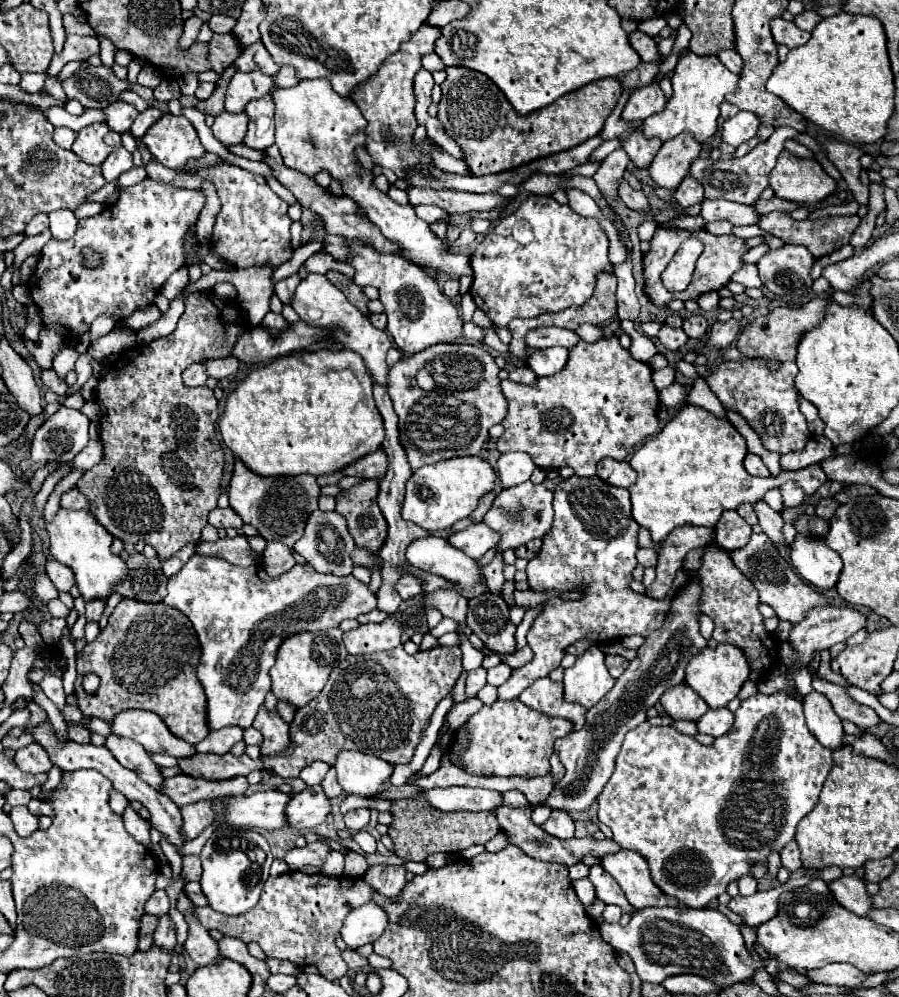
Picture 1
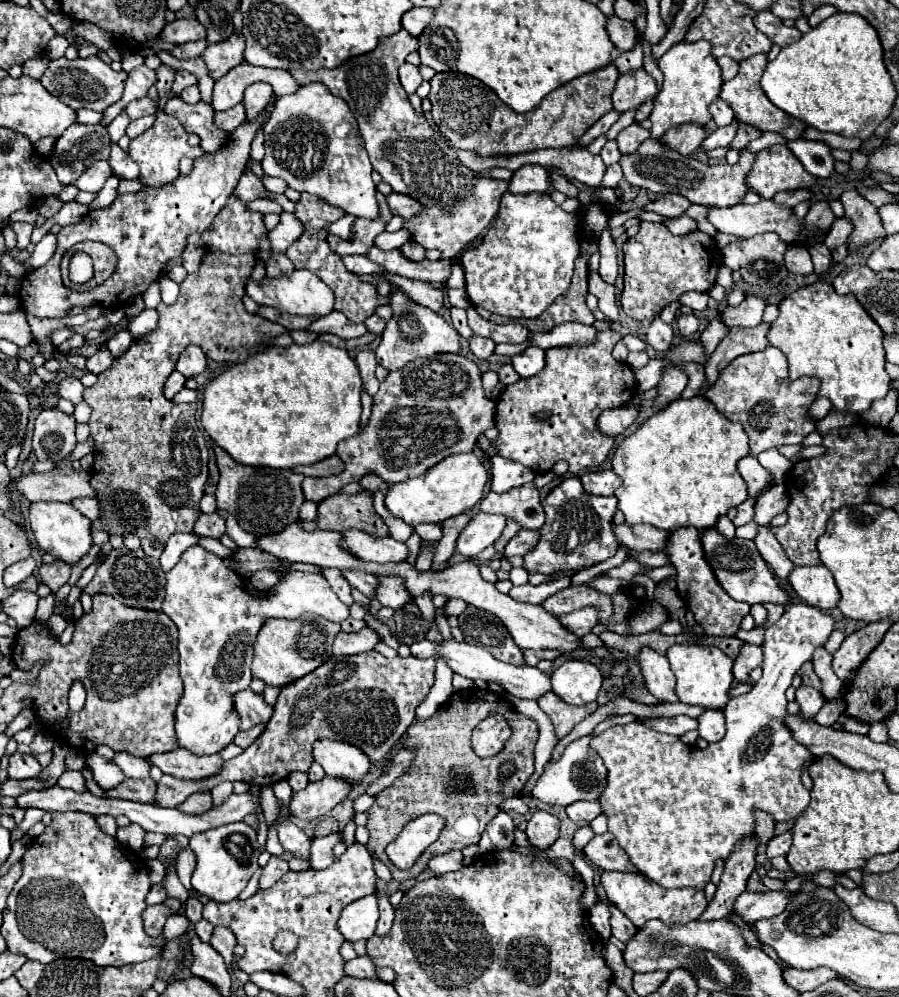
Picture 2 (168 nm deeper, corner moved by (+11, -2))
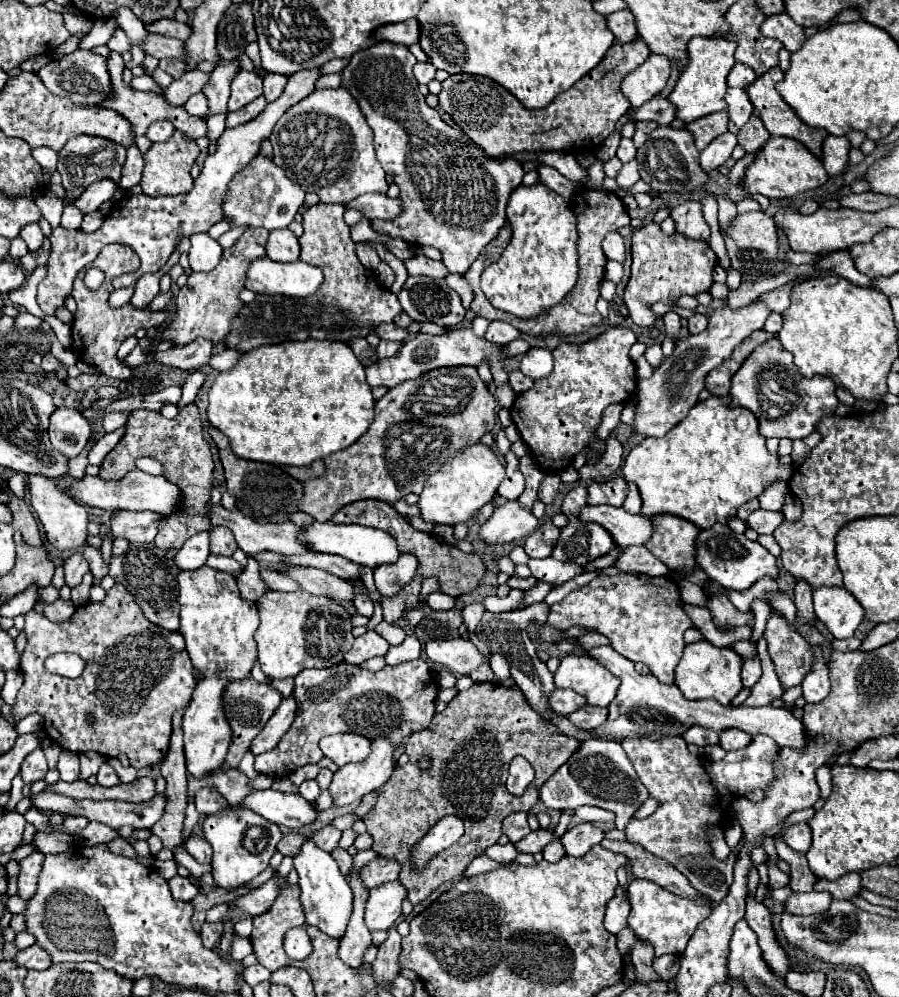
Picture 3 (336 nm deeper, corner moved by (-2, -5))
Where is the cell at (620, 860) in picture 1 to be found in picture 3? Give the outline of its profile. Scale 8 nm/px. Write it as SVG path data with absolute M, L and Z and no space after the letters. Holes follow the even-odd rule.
M633 879L627 891L629 891L629 903L631 903L629 925L635 931L637 939L649 941L655 947L657 957L665 953L679 955L681 951L685 951L685 945L693 935L695 927L713 911L713 901L707 897L683 899L675 893L669 893L667 889L661 889L657 883L645 881L645 879Z

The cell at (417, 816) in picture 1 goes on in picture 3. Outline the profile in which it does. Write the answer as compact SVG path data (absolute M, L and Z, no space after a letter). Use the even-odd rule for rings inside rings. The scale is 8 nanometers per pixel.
M463 675L457 679L457 691L461 693L457 693L441 713L435 713L427 729L417 731L417 735L407 739L405 753L409 763L405 767L395 767L391 779L379 789L381 793L375 807L363 817L367 833L375 839L373 851L401 863L399 881L405 885L413 905L423 901L441 883L459 877L485 847L495 845L503 833L503 819L517 811L527 813L537 803L541 785L569 759L569 753L579 747L577 739L565 737L551 721L541 719L517 687L475 683L471 677ZM515 755L523 755L535 767L535 781L521 797L515 797L505 789L509 761ZM421 759L429 759L431 765L421 769ZM449 813L463 819L465 835L439 853L425 871L413 873L409 869L409 849L437 819Z

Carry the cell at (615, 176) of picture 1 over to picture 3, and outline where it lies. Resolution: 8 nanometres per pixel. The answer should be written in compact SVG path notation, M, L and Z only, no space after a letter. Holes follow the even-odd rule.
M621 137L621 143L619 143L619 147L617 147L617 157L619 157L619 161L621 161L621 163L629 163L629 161L635 159L635 153L637 153L637 149L635 149L633 141Z

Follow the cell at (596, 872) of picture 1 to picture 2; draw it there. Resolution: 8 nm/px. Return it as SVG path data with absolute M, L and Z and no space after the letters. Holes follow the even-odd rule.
M600 900L600 902L606 902L608 904L608 908L610 908L610 912L612 912L612 918L610 918L610 922L612 922L612 936L614 938L618 938L620 942L628 942L628 940L632 940L632 936L638 932L636 930L636 926L620 912L620 910L616 910L616 906L614 904L610 904L610 900Z

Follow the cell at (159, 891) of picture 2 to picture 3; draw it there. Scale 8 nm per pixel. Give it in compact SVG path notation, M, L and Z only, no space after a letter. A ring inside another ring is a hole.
M179 875L169 879L169 889L171 889L173 899L177 899L177 901L191 901L199 893L199 889L195 887L195 883L191 879L185 879Z

